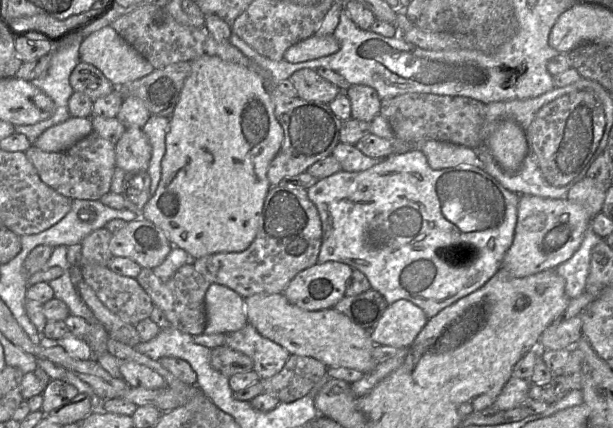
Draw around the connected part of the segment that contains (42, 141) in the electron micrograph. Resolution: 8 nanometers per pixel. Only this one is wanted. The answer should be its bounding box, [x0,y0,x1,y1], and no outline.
[34,117,94,152]

